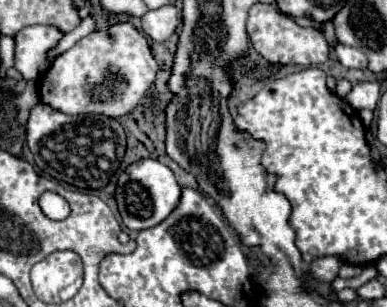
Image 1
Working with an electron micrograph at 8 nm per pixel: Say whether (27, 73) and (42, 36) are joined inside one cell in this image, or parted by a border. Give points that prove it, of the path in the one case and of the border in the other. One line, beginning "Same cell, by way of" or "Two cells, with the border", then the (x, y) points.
Same cell, by way of (31, 55)

